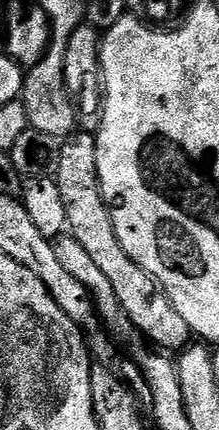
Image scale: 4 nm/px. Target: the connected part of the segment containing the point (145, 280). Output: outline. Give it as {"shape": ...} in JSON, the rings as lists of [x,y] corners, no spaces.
{"shape":[[[93,132],[76,133],[65,142],[67,145],[63,144],[59,148],[56,164],[52,170],[53,179],[60,187],[60,203],[64,203],[69,236],[76,238],[80,247],[88,251],[92,263],[100,267],[102,274],[108,275],[108,283],[112,283],[112,291],[116,291],[116,299],[120,299],[120,307],[124,307],[135,330],[139,334],[142,332],[147,337],[145,338],[147,342],[155,341],[150,343],[157,346],[159,350],[181,350],[192,337],[188,323],[180,319],[168,295],[158,286],[154,277],[148,275],[148,271],[141,269],[126,254],[124,247],[120,247],[120,239],[116,239],[116,231],[112,227],[110,208],[102,197],[102,190],[98,188],[95,134]]]}

